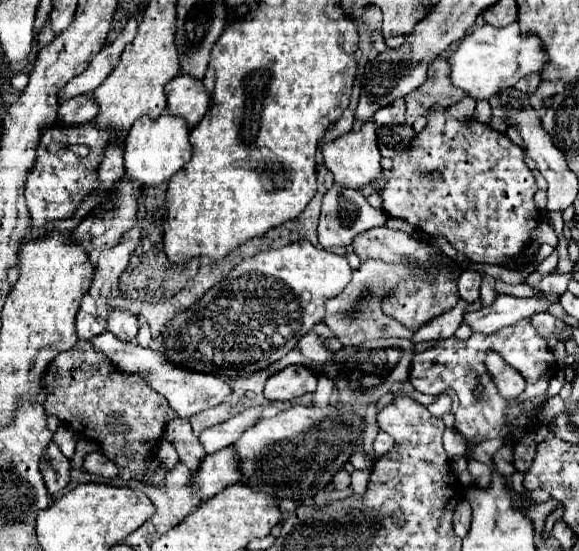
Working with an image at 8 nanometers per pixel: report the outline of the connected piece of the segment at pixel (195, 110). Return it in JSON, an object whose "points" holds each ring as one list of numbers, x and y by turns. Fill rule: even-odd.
{"points":[[186,76,172,78,166,84,166,98,168,98,166,112,170,116,184,118,188,130,192,130,208,110,208,92,204,90,202,82,196,82,194,78]]}

